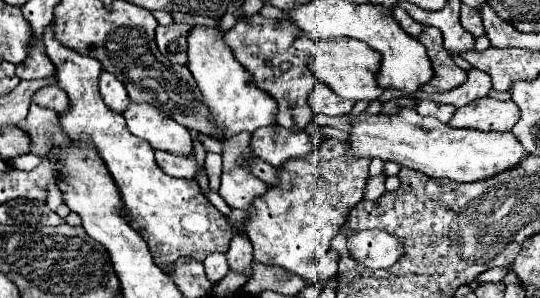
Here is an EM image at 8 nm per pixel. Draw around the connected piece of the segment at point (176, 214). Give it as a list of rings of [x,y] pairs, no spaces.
[[[53,22],[43,30],[41,42],[45,54],[57,68],[57,86],[67,92],[69,110],[59,116],[63,132],[73,140],[81,142],[83,136],[89,138],[89,144],[97,150],[105,162],[125,208],[125,218],[147,242],[153,260],[159,268],[167,268],[181,256],[193,256],[205,260],[211,252],[227,252],[231,240],[231,226],[225,216],[209,204],[203,196],[197,180],[181,180],[167,176],[155,162],[155,150],[149,142],[133,136],[127,130],[123,114],[109,110],[99,94],[99,74],[103,70],[101,62],[91,56],[73,52],[73,48],[57,42],[53,34]]]

